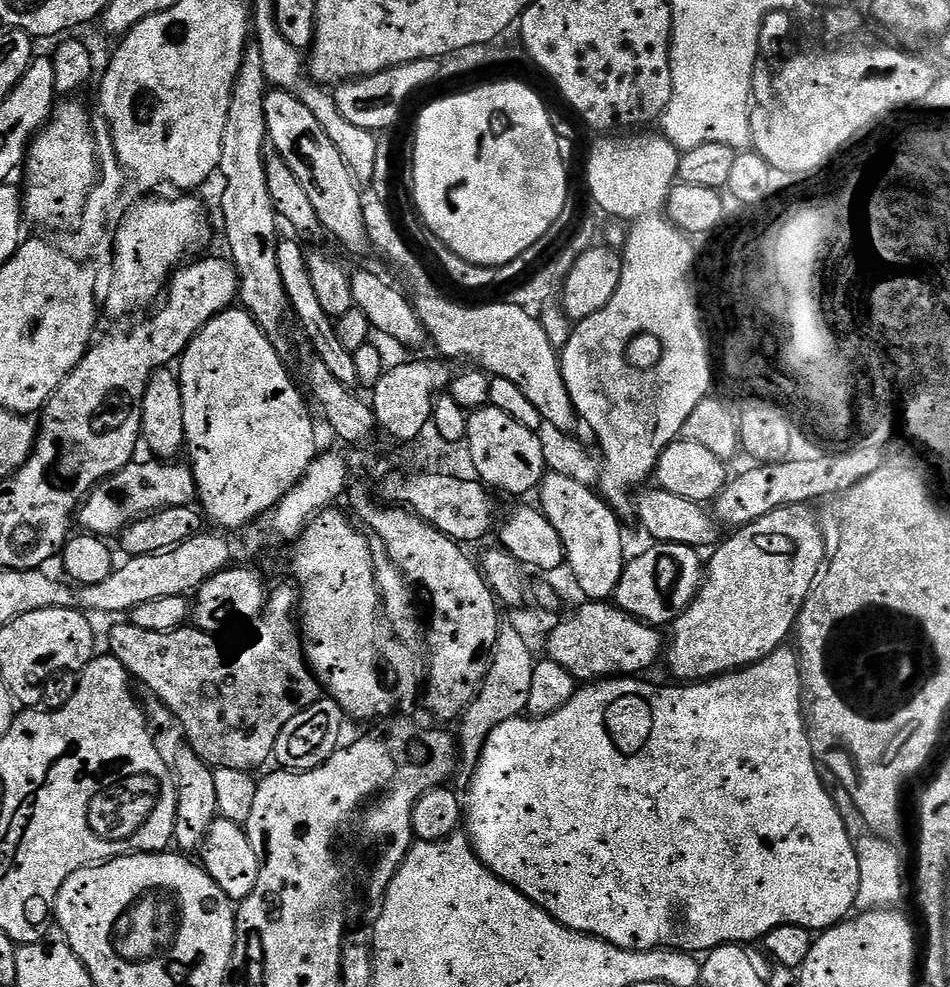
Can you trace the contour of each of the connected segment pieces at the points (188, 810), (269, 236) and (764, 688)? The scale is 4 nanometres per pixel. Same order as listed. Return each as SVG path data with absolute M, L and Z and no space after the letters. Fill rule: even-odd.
M154 700L151 703L150 706L147 705L146 710L155 732L158 752L171 769L173 779L176 781L176 820L173 841L181 851L191 852L190 850L194 849L197 851L203 845L210 826L219 815L214 770L209 768L204 760L198 758L196 752L189 746L181 721L159 701Z
M255 42L249 43L244 50L244 61L238 70L238 74L234 78L234 86L232 87L232 97L230 98L230 114L226 114L226 130L222 134L222 158L220 159L220 166L218 169L219 179L224 179L224 193L220 196L220 212L224 215L224 236L228 239L228 252L233 266L236 267L236 273L240 279L240 294L238 297L239 303L245 310L254 318L254 322L266 334L266 338L270 338L273 342L280 342L284 336L284 323L290 320L290 309L288 307L288 299L286 298L286 286L282 286L282 273L278 270L278 246L282 239L282 233L276 229L278 225L278 213L276 211L276 204L270 198L270 186L266 186L266 151L264 152L264 144L269 143L268 127L266 126L266 102L264 99L268 97L270 85L266 74L262 67L262 54L260 47Z
M781 646L781 647L778 647L778 648L776 648L776 649L775 649L775 650L774 650L774 651L773 651L773 652L771 652L771 653L770 653L770 654L769 654L769 656L767 656L767 657L766 657L766 658L765 658L765 660L760 660L760 661L758 661L758 662L757 662L757 664L750 664L750 665L747 665L747 667L745 667L745 668L744 668L744 669L743 669L743 670L733 670L733 671L731 671L731 672L729 672L729 673L727 673L727 674L725 674L725 675L723 675L723 676L718 676L718 677L715 677L715 678L713 678L713 679L711 679L711 680L709 680L709 681L707 681L707 682L688 682L688 683L685 683L685 684L684 684L684 685L683 685L683 686L676 686L676 687L680 687L680 688L659 688L659 686L658 686L658 685L656 685L656 684L647 684L647 682L646 682L646 681L644 681L644 678L609 678L609 679L607 679L607 680L597 680L597 681L595 681L595 682L588 682L588 683L585 683L585 684L584 684L584 685L583 685L583 686L580 686L580 687L577 687L577 690L576 690L576 692L575 692L575 694L574 694L574 695L572 695L572 697L571 697L571 698L570 698L570 702L566 702L566 706L562 706L562 710L558 710L558 711L557 711L557 712L555 712L555 713L554 713L554 714L550 714L550 715L549 715L549 716L541 716L541 717L539 717L539 718L517 718L517 719L515 719L515 720L510 720L510 721L506 721L506 722L502 722L502 724L501 724L501 725L500 725L500 726L498 726L498 727L497 727L497 728L496 728L496 729L495 729L495 730L494 730L494 731L493 731L493 732L492 732L492 733L491 733L491 734L489 734L489 737L488 737L488 738L486 738L486 742L485 742L485 746L484 746L484 749L482 749L482 751L481 751L481 756L480 756L480 760L479 760L479 761L477 761L477 763L476 763L476 764L475 764L475 767L474 767L474 773L476 773L476 774L475 774L475 775L474 775L474 776L473 776L473 778L472 778L472 797L470 797L470 798L469 798L469 800L466 800L466 804L467 804L467 808L466 808L466 828L467 828L467 824L468 824L468 829L466 829L466 832L467 832L467 835L468 835L468 836L469 836L469 837L470 837L470 839L471 839L471 841L472 841L472 849L473 849L473 850L474 850L474 851L475 851L475 852L476 852L476 853L477 853L477 854L478 854L478 858L479 858L479 859L480 859L480 860L481 860L481 861L482 861L482 863L483 863L483 864L485 864L485 865L486 865L486 866L487 866L487 867L488 867L488 869L490 869L490 871L492 871L492 873L493 873L493 874L495 874L495 876L497 876L497 877L498 877L498 878L502 878L502 879L503 879L503 880L505 880L505 882L507 882L507 883L508 883L508 884L509 884L509 885L510 885L510 886L514 886L514 887L515 887L515 888L517 888L517 890L518 890L518 891L519 891L519 892L521 892L521 894L522 894L522 895L524 895L524 896L525 896L525 897L526 897L526 898L530 898L530 902L534 902L534 903L535 903L535 904L537 904L537 905L538 905L538 907L539 907L539 908L541 908L541 909L542 909L542 910L546 910L546 914L550 914L550 915L551 915L551 916L552 916L552 917L553 917L553 918L554 918L554 919L555 919L555 920L557 920L557 922L559 922L559 923L560 923L560 924L561 924L561 925L562 925L562 926L566 926L566 927L567 927L567 928L569 928L569 929L570 929L570 930L574 930L574 931L575 931L575 932L581 932L581 934L583 934L583 935L584 935L584 936L594 936L594 937L597 937L597 938L599 938L599 939L602 939L602 940L604 940L604 941L606 941L606 943L608 943L608 944L613 944L613 945L614 945L614 946L618 946L618 947L619 947L619 948L624 948L624 949L626 949L626 950L634 950L634 951L635 951L635 952L649 952L649 950L650 950L650 949L652 949L652 948L675 948L675 949L676 949L676 951L677 951L677 952L690 952L690 953L693 953L693 954L707 954L707 953L709 953L709 952L711 952L711 951L712 951L712 949L713 949L713 948L717 948L717 947L719 947L719 946L720 946L720 945L722 945L722 944L736 944L736 945L743 945L743 944L744 944L744 943L745 943L745 942L747 942L747 941L746 941L746 940L756 940L756 941L759 941L759 940L760 940L760 939L761 939L761 938L762 938L762 937L763 937L763 936L764 936L764 935L766 935L766 934L767 934L767 933L768 933L768 932L769 932L769 931L770 931L770 930L774 930L774 929L775 929L775 928L777 928L777 927L778 927L778 926L786 926L786 925L787 925L787 924L793 924L793 925L794 925L794 926L802 926L802 927L803 927L803 928L807 928L807 929L809 929L809 930L823 930L823 929L826 929L826 928L832 928L832 927L833 927L833 926L834 926L834 925L836 925L836 924L839 924L839 923L840 923L840 921L841 921L841 920L843 920L843 919L845 919L845 917L847 917L847 916L848 916L848 915L849 915L849 913L851 913L851 912L852 912L852 911L853 911L853 909L855 909L855 907L856 907L856 902L855 902L855 895L856 895L856 894L858 894L858 858L857 858L857 857L856 857L856 846L855 846L855 843L854 843L854 841L853 841L853 840L852 840L852 839L851 839L851 838L849 838L849 837L848 837L848 836L847 836L847 834L846 834L846 828L845 828L845 827L844 827L844 826L843 826L843 824L842 824L842 818L840 818L840 817L839 817L839 814L838 814L838 810L836 810L836 809L835 809L835 806L834 806L834 802L832 802L832 801L831 801L831 798L830 798L830 796L829 796L829 795L828 795L828 793L827 793L827 792L826 792L826 790L824 790L824 789L823 789L823 786L822 786L822 782L820 782L820 781L819 781L819 778L818 778L818 770L817 770L817 769L816 769L816 766L817 766L817 763L818 763L818 760L817 760L817 757L816 757L816 756L815 756L815 755L814 755L814 753L813 753L813 750L812 750L812 744L811 744L811 743L810 743L810 741L809 741L809 740L808 740L808 730L807 730L807 727L806 727L806 709L805 709L805 707L804 707L804 702L803 702L803 699L802 699L802 689L801 689L801 686L800 686L800 660L799 660L799 657L798 657L798 656L797 656L797 653L796 653L796 652L795 652L795 651L793 651L793 649L792 649L792 648L791 648L791 647L788 647L788 646Z

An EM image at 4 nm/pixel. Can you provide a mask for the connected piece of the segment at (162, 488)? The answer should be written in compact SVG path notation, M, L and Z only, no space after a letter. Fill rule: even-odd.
M148 458L145 464L133 462L120 472L107 476L84 498L78 509L78 524L85 533L101 538L115 537L129 528L136 520L149 516L151 512L161 512L174 506L192 506L197 503L196 479L187 463L161 462Z

